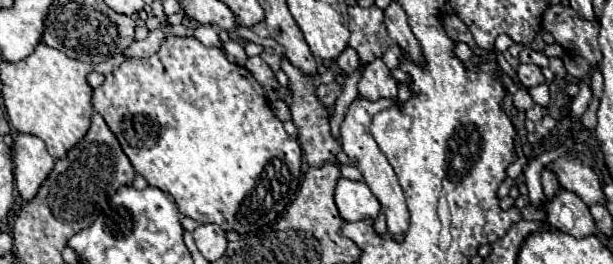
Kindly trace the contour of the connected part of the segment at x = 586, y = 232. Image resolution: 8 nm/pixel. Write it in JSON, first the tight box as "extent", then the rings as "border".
{"extent":[547,190,597,238],"border":[[[561,190],[553,202],[547,204],[547,222],[573,238],[585,238],[597,232],[589,206],[573,192]]]}

